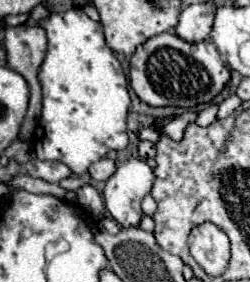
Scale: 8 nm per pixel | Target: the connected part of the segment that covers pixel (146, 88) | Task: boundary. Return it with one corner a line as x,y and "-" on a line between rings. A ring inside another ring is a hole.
171,32
153,36
145,44
141,44
141,48
137,48
137,52
133,54
129,66
131,88
149,106
195,108
209,104
217,94
223,92
225,84
231,78
231,70
209,40
185,44
185,40
177,40
177,36
173,36

